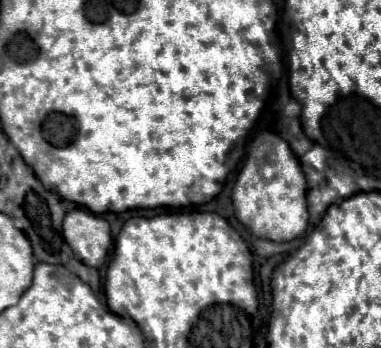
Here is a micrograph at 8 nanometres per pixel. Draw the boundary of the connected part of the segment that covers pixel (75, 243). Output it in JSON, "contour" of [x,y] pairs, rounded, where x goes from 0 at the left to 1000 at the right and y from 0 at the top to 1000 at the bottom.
{"contour":[[[189,601],[168,624],[168,687],[194,739],[236,767],[262,767],[278,750],[294,698],[283,635],[226,601]]]}

